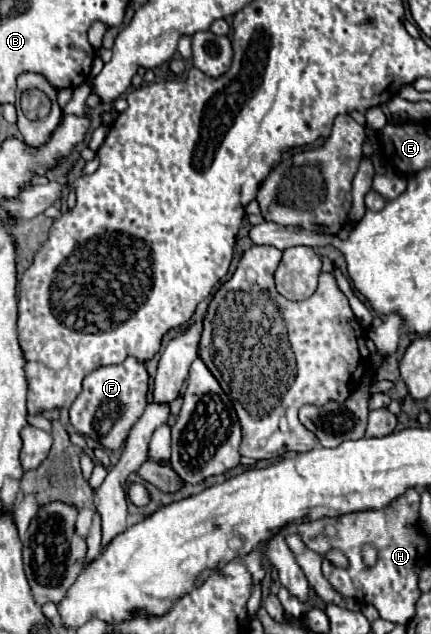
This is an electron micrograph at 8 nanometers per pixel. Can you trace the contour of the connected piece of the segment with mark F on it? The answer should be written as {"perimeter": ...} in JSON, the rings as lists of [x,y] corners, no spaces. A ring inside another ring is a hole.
{"perimeter":[[[126,358],[124,364],[100,366],[84,378],[82,392],[70,406],[70,422],[80,432],[100,442],[108,450],[120,450],[130,436],[130,428],[140,420],[146,408],[148,372],[142,362]]]}

